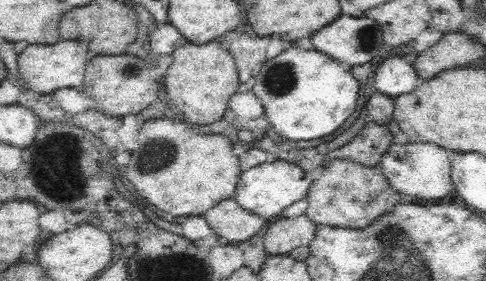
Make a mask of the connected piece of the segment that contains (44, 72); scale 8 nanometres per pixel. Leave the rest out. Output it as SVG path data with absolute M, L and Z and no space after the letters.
M86 40L58 42L54 46L29 44L17 56L21 83L23 87L43 95L66 88L82 88L85 80L84 70L86 70L86 64L90 59L88 56L88 42Z

